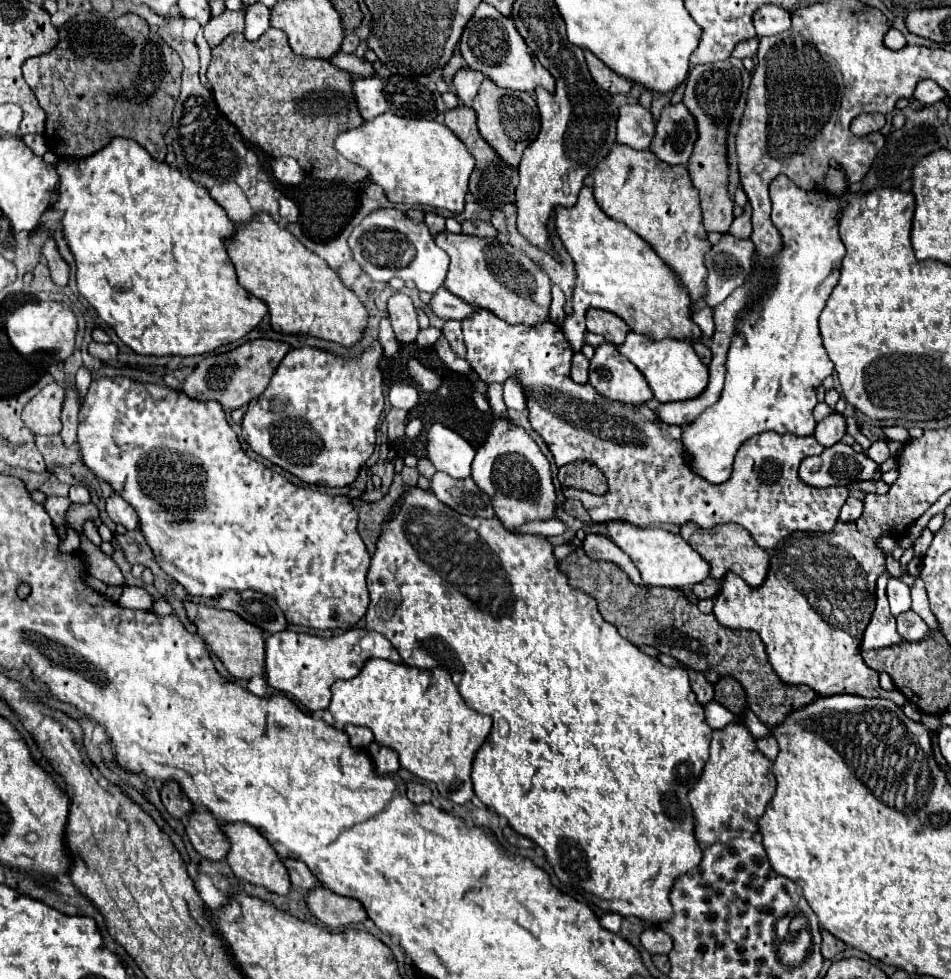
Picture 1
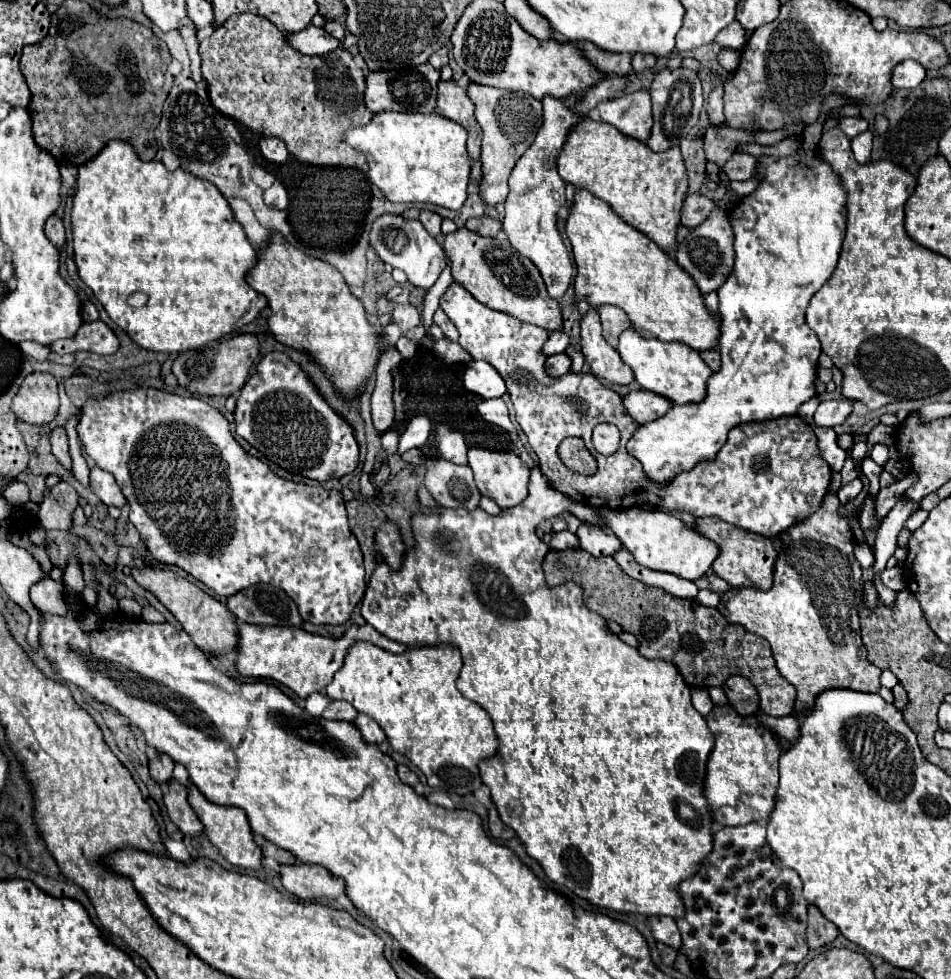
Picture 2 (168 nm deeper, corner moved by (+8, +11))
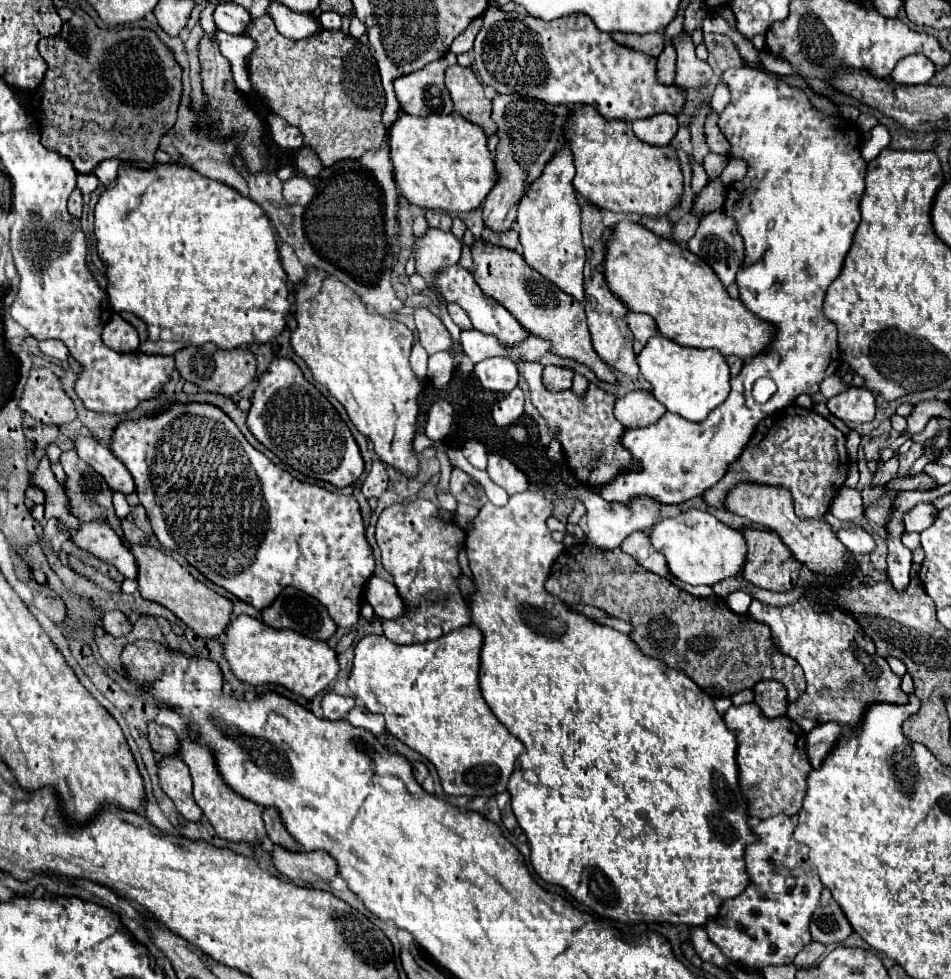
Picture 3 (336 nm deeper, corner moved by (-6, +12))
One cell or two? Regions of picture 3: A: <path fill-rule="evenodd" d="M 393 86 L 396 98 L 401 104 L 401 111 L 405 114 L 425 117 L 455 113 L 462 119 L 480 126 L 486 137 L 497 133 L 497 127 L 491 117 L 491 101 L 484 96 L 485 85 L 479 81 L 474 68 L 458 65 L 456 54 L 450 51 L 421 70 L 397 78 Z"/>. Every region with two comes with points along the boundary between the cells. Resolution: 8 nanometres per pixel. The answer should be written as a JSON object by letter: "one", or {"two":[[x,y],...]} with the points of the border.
{"A":{"two":[[457,63],[453,63],[444,73],[444,84],[452,102],[453,112]]}}

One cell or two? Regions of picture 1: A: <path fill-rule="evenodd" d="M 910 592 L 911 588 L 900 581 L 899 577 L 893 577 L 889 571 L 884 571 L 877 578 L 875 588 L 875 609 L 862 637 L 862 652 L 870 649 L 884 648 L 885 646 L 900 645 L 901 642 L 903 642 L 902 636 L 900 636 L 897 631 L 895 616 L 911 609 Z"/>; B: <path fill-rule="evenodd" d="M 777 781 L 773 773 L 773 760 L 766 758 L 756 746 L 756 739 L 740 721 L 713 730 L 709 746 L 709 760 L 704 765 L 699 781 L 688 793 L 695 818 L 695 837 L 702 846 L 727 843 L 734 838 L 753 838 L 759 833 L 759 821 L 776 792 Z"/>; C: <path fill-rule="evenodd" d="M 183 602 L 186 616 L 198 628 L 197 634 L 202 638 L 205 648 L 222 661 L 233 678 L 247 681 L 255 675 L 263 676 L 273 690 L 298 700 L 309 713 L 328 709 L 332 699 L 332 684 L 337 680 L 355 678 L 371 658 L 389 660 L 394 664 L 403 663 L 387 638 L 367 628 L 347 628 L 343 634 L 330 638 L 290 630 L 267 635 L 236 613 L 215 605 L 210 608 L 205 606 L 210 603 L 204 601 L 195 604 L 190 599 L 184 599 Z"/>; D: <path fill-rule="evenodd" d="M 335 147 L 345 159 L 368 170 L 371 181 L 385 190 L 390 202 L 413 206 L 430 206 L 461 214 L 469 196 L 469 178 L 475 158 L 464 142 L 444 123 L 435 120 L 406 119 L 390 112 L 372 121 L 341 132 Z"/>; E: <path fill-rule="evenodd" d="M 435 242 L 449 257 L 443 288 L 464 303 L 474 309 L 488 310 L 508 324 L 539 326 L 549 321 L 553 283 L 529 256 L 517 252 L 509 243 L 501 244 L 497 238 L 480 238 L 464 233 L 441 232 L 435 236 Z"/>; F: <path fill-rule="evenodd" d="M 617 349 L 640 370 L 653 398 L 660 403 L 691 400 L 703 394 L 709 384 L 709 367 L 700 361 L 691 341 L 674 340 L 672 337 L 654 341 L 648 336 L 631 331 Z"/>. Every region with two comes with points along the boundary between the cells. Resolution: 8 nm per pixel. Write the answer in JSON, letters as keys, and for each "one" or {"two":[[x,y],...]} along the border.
{"A":{"two":[[892,576],[886,583],[885,594],[889,610],[894,616]]},"B":"one","C":{"two":[[267,635],[264,638],[263,675]]},"D":"one","E":"one","F":"one"}

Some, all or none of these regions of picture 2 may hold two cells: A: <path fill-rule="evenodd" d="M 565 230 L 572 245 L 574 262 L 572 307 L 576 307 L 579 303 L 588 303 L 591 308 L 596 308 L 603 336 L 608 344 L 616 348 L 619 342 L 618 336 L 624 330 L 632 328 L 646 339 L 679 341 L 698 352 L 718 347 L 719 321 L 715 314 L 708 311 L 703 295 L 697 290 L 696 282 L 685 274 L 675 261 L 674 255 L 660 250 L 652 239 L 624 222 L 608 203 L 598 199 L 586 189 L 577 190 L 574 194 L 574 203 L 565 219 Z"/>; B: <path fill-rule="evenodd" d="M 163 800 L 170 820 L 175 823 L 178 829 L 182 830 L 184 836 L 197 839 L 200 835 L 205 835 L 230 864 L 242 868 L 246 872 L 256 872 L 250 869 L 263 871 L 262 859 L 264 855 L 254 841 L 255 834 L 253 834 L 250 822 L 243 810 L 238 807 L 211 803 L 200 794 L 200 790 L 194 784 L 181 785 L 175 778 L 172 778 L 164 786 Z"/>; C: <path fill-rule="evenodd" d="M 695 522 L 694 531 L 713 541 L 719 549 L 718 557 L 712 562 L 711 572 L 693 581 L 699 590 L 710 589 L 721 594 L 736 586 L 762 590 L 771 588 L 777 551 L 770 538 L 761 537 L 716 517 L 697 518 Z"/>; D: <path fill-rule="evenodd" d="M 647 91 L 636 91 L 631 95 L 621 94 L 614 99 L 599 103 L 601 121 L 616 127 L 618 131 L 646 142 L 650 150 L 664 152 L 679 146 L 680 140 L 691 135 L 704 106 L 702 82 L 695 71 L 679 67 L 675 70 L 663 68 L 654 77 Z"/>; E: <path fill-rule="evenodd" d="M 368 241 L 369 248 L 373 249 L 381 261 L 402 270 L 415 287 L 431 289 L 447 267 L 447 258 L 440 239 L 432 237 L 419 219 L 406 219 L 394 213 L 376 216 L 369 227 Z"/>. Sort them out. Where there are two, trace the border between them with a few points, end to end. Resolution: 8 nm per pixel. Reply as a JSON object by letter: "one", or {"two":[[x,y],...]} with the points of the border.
{"A":{"two":[[595,307],[605,303],[619,306],[630,321],[631,327]]},"B":{"two":[[188,786],[187,801],[203,825],[204,834]]},"C":{"two":[[711,572],[723,578],[732,587]]},"D":{"two":[[648,89],[652,107],[652,125],[646,141]]},"E":"one"}

